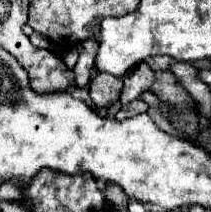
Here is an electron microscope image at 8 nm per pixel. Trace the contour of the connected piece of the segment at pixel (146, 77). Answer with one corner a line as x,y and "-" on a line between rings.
141,62
137,64
135,68
131,68
125,76
123,76
123,90
121,90
121,96
119,96
119,102
121,104
129,104
133,102
135,98
141,96
141,92
149,90
151,82
153,82
153,70

